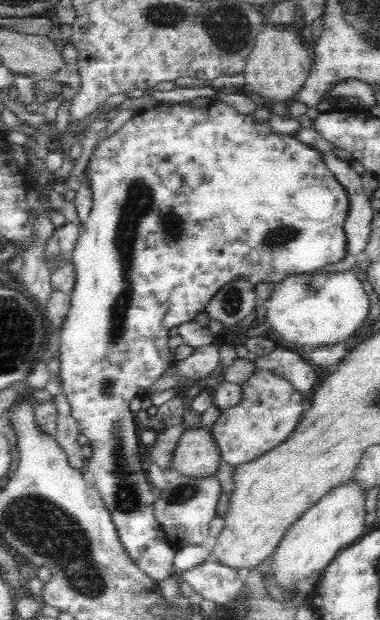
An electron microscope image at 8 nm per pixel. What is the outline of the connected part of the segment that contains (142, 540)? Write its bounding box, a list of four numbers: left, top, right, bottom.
[60,101,349,582]

